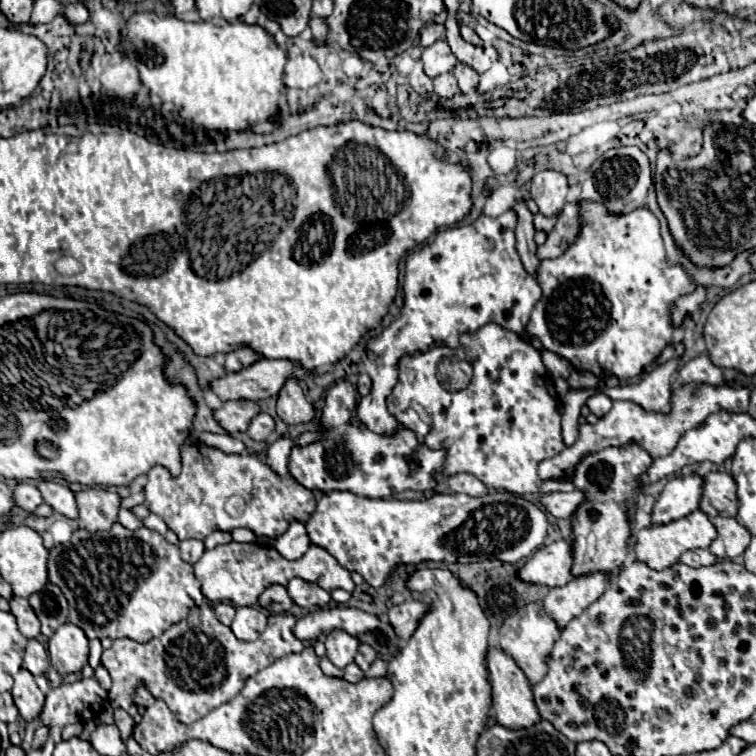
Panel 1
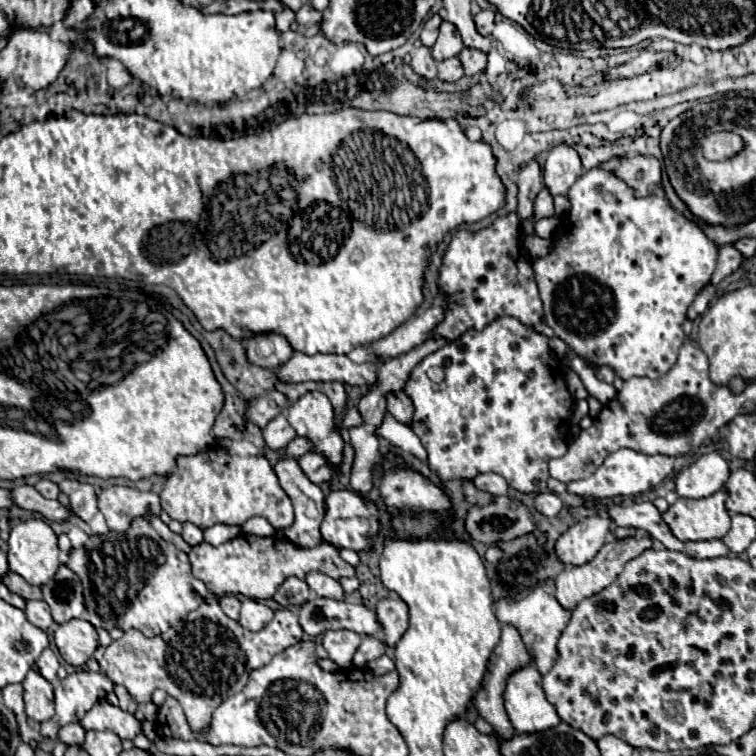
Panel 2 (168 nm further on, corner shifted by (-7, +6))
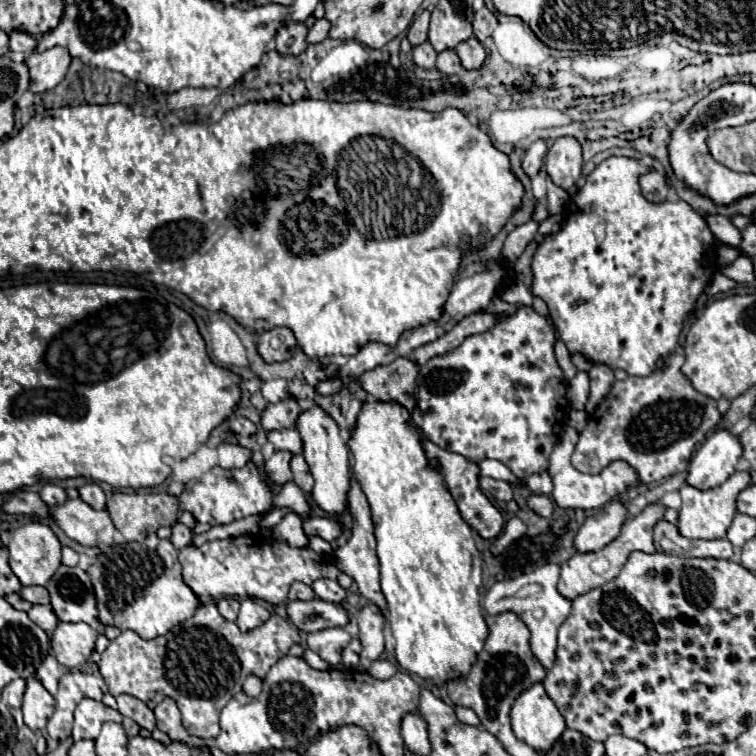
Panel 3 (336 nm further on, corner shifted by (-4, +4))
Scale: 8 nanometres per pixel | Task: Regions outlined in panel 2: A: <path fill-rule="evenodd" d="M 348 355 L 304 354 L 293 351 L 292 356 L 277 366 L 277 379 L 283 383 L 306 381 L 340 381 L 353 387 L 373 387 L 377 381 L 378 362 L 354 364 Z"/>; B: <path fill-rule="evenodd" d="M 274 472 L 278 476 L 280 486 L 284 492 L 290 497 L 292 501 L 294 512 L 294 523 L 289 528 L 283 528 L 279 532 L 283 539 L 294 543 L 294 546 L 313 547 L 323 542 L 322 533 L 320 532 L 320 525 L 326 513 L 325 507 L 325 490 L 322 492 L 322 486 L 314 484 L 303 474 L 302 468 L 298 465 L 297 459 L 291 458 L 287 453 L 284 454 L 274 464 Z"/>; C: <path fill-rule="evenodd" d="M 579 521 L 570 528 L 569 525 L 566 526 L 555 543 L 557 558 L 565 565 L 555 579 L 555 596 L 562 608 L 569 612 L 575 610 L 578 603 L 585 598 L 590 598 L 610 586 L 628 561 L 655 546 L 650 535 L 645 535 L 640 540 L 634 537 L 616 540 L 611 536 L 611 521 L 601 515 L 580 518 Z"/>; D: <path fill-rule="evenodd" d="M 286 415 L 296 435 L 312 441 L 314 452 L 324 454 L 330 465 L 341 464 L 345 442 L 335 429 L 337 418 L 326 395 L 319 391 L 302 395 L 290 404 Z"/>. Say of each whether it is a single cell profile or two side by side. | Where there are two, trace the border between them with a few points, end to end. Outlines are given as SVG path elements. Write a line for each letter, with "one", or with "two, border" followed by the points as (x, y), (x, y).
A: one
B: one
C: two, border (610, 535), (588, 561), (580, 565), (565, 566)
D: one

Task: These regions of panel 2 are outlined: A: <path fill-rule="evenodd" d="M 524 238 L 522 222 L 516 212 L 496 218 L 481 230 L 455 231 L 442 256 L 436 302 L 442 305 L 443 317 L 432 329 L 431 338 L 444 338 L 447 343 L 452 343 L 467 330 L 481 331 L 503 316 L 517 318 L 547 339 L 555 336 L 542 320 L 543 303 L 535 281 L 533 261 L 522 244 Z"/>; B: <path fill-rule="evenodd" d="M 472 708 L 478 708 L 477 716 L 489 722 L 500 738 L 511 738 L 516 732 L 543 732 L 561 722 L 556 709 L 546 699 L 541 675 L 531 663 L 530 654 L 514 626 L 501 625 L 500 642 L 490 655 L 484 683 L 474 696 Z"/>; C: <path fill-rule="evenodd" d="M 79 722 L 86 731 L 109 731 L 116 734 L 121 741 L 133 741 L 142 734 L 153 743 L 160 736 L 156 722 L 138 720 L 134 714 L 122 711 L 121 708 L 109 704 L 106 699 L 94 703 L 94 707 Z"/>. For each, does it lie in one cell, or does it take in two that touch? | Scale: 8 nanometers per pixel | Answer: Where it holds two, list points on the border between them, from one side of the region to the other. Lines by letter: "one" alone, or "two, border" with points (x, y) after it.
A: one
B: two, border (530, 663), (528, 662), (518, 667), (507, 678), (502, 692), (503, 706), (515, 732)
C: one

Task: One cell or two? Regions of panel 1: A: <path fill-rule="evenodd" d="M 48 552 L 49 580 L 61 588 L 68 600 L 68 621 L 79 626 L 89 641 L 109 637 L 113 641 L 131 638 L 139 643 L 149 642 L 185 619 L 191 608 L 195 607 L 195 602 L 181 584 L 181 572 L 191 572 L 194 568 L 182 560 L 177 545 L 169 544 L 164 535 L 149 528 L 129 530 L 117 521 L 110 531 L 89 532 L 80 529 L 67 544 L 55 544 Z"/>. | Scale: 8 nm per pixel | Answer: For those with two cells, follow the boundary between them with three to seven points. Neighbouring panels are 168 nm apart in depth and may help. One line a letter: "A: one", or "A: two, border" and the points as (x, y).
A: one

